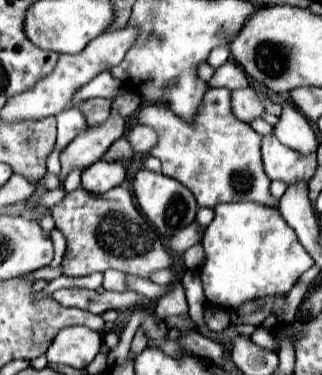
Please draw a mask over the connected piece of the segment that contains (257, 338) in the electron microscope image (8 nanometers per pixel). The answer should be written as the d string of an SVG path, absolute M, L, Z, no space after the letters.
M257 329L253 335L251 335L251 339L253 339L253 343L257 343L259 347L263 347L263 349L267 349L267 351L271 351L271 353L277 353L275 351L275 337L273 337L273 333L269 333L269 331L265 331L265 329Z

